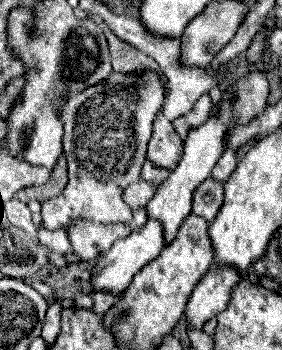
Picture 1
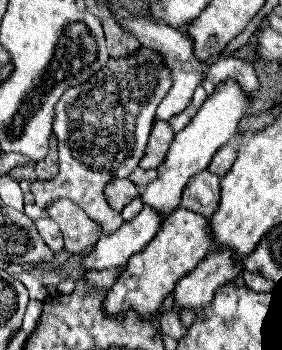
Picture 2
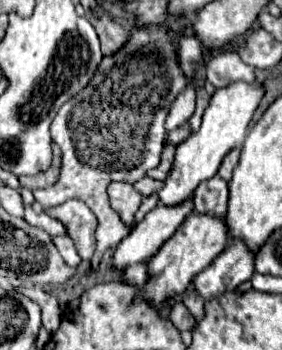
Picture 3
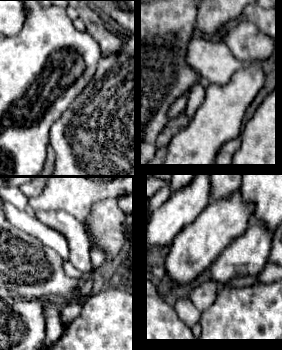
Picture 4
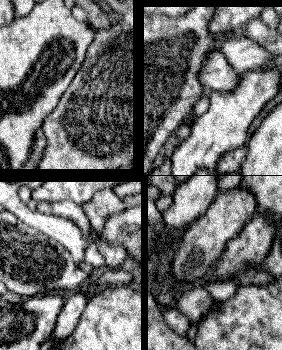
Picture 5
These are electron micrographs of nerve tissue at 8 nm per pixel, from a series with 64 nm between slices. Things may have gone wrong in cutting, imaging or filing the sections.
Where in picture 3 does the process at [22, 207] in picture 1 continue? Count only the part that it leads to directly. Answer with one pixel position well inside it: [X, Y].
[11, 201]

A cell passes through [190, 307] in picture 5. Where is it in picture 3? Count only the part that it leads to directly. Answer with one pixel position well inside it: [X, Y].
[195, 303]

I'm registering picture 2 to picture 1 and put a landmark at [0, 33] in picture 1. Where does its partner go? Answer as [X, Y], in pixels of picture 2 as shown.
[1, 21]

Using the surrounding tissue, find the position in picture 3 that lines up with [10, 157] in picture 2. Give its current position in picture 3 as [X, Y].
[14, 174]

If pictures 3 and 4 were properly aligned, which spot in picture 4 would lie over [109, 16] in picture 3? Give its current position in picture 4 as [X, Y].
[110, 28]

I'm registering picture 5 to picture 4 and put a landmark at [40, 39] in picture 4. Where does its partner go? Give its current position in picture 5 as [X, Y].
[37, 28]

